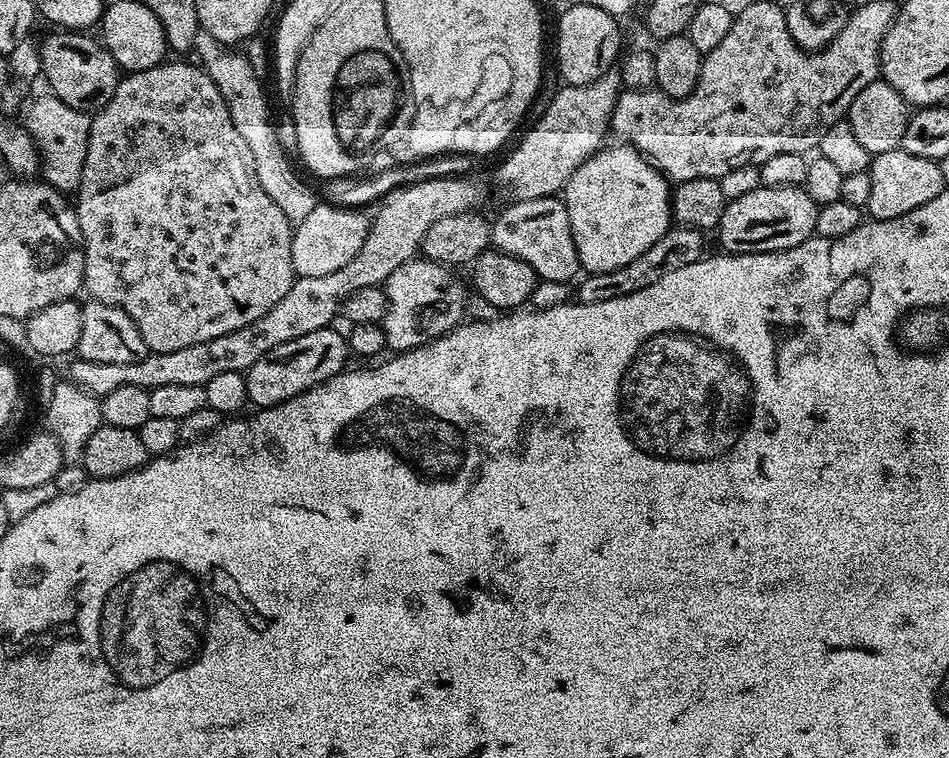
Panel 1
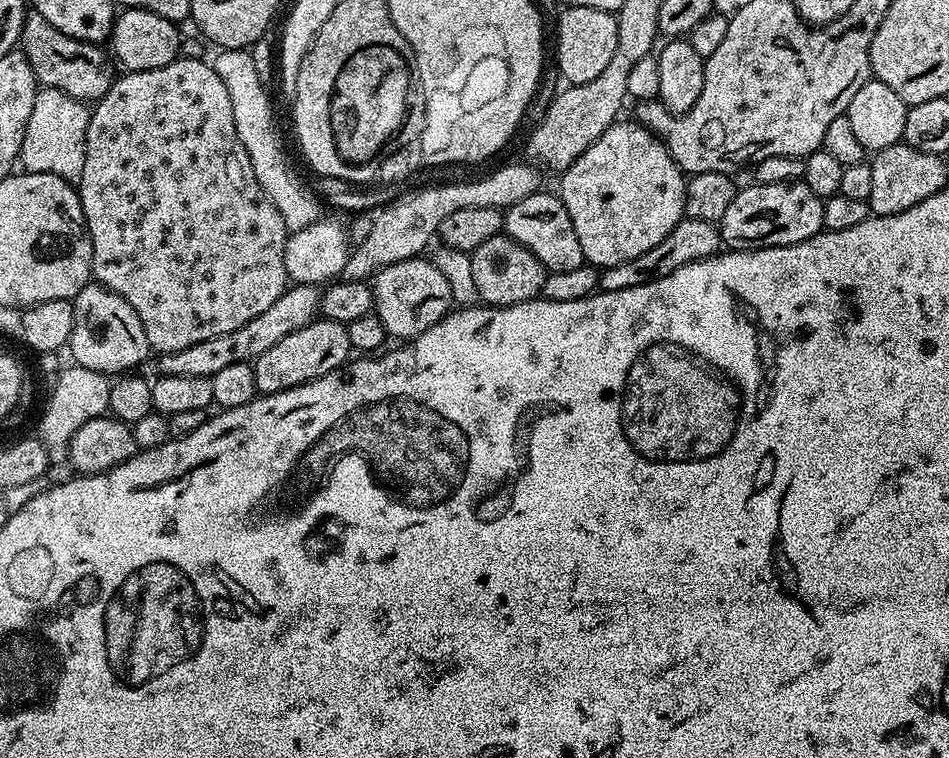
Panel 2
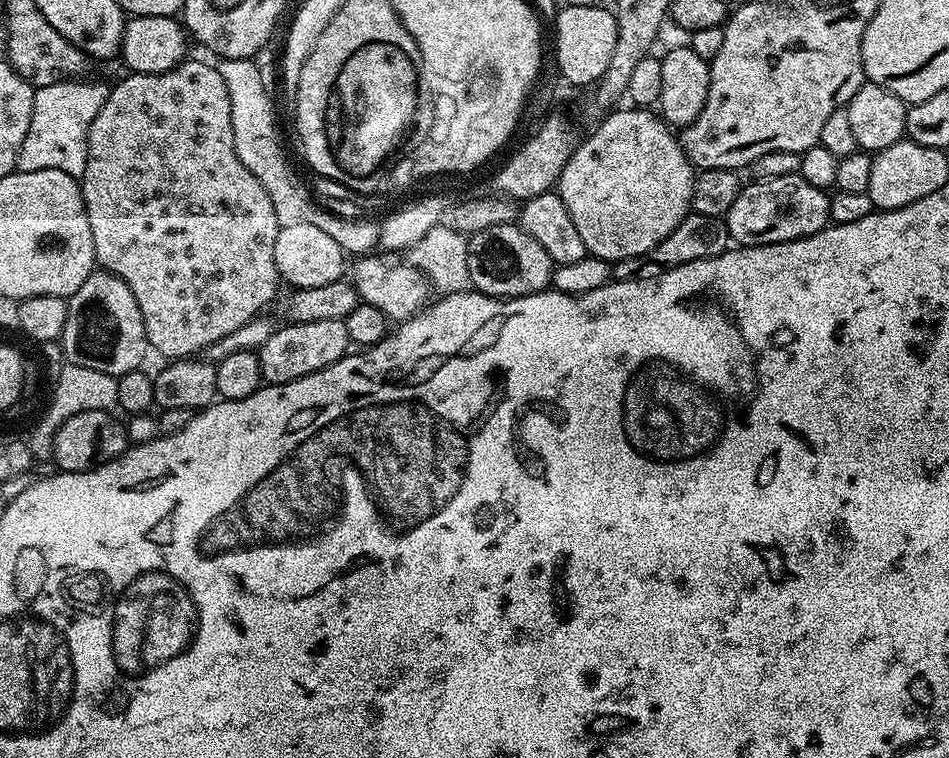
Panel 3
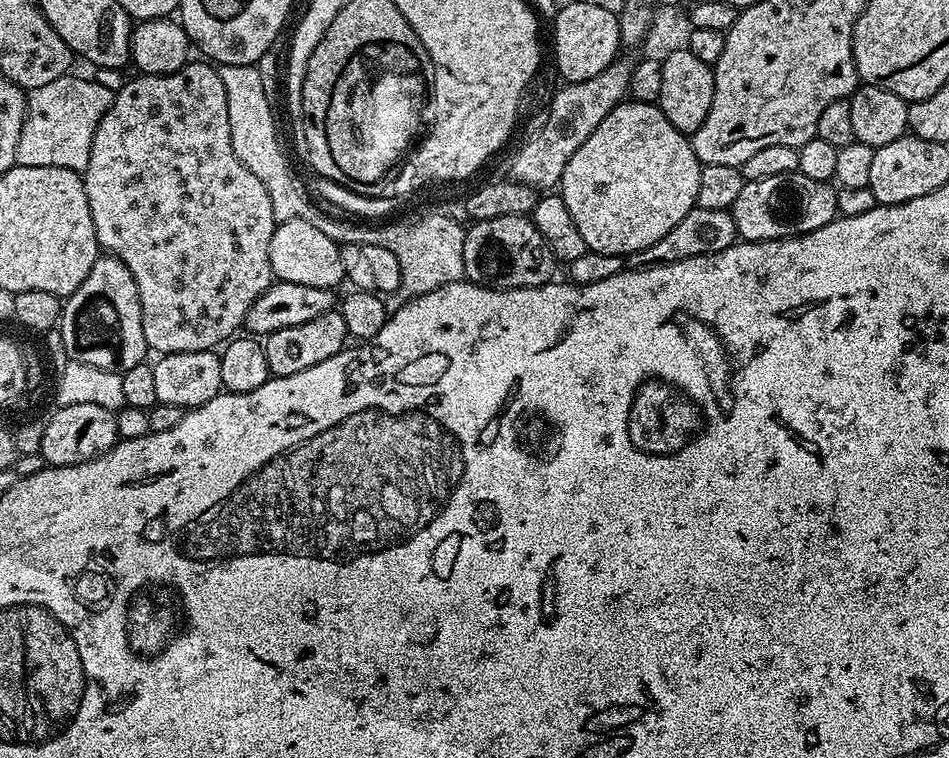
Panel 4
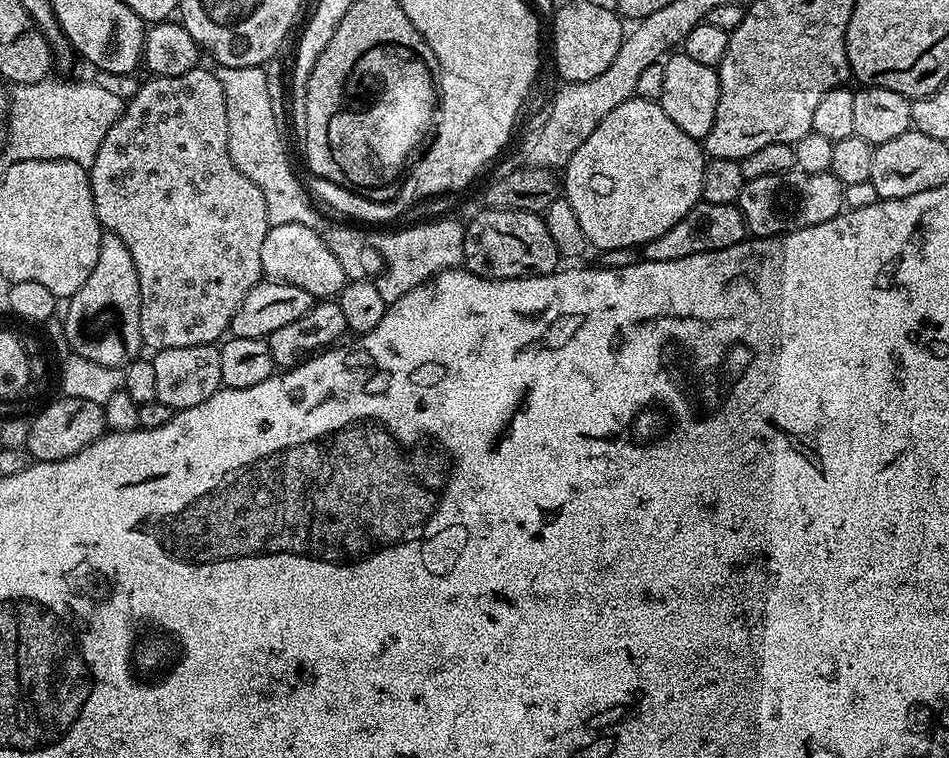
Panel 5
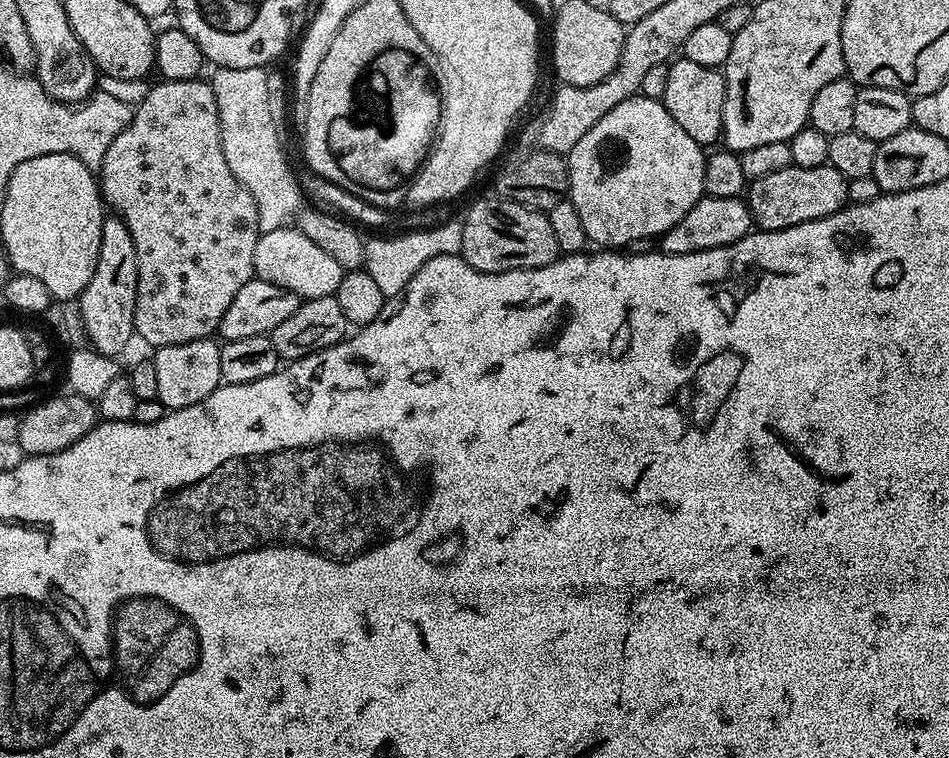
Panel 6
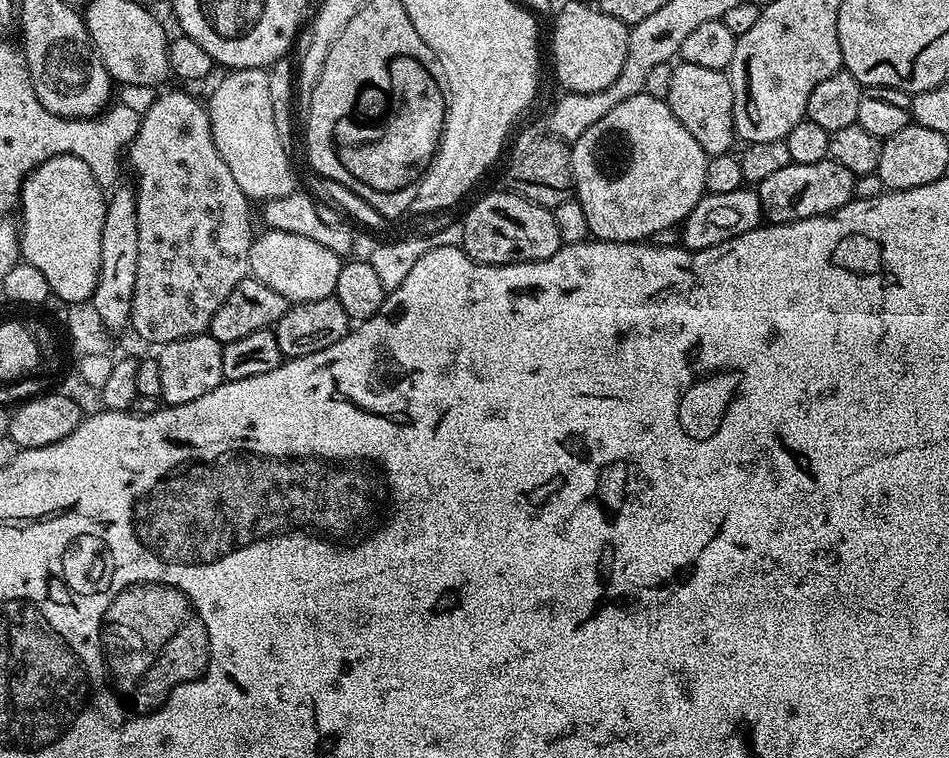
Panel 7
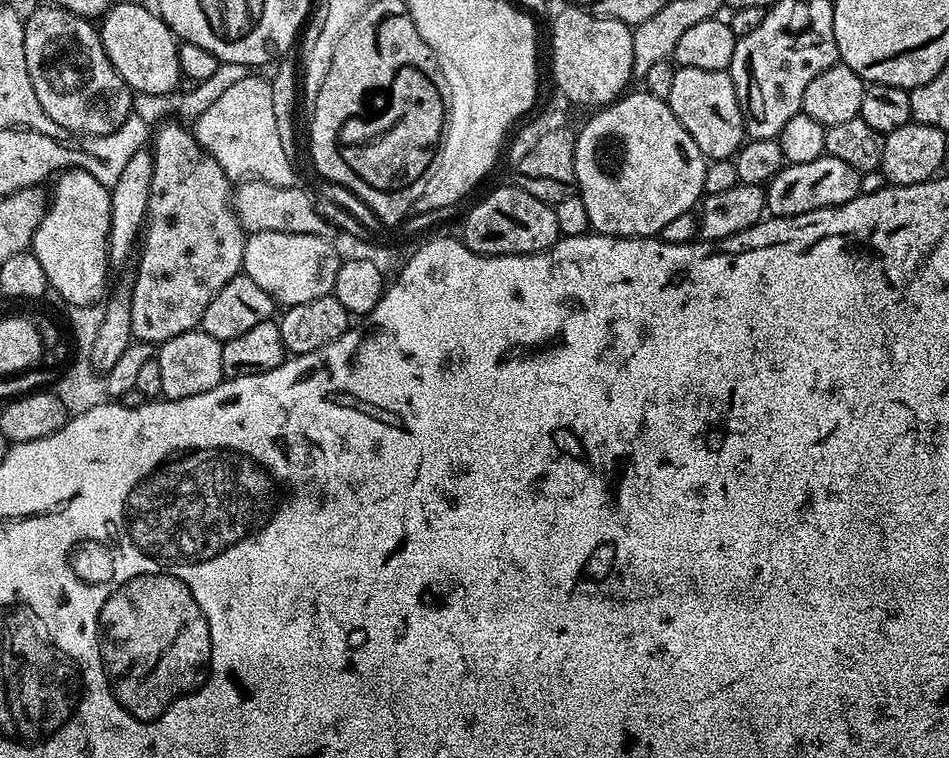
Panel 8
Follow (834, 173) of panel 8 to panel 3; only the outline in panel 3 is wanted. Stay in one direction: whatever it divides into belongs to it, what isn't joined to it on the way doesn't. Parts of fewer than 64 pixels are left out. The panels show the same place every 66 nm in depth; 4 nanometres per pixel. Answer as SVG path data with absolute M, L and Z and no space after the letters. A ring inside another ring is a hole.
M799 174L745 183L726 217L728 235L737 245L753 248L821 232L830 223L829 199L825 189L810 186Z

